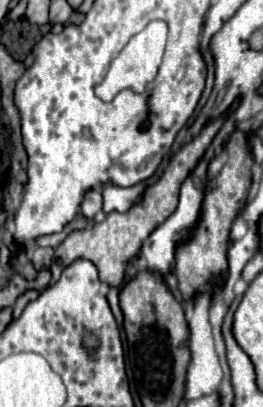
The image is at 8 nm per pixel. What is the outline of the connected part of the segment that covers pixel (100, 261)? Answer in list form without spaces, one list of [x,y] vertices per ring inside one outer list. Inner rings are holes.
[[[220,117],[218,121],[206,125],[198,137],[194,137],[188,145],[184,145],[172,157],[172,161],[168,163],[168,167],[164,169],[164,173],[160,175],[160,179],[154,185],[148,185],[148,197],[144,197],[140,203],[132,205],[132,209],[128,209],[124,213],[118,213],[118,211],[108,213],[102,223],[94,223],[94,227],[90,227],[90,229],[82,229],[82,231],[70,233],[70,237],[66,237],[60,243],[60,271],[64,267],[68,267],[70,261],[82,257],[82,249],[80,247],[88,247],[88,261],[92,261],[96,265],[96,269],[100,273],[100,279],[104,283],[108,283],[108,285],[120,285],[122,277],[124,277],[124,267],[126,267],[128,259],[138,253],[140,243],[152,233],[152,229],[156,225],[160,225],[176,209],[180,183],[194,169],[194,165],[202,159],[202,153],[210,145],[210,141],[216,135],[216,131],[220,129],[222,119],[224,117]]]

